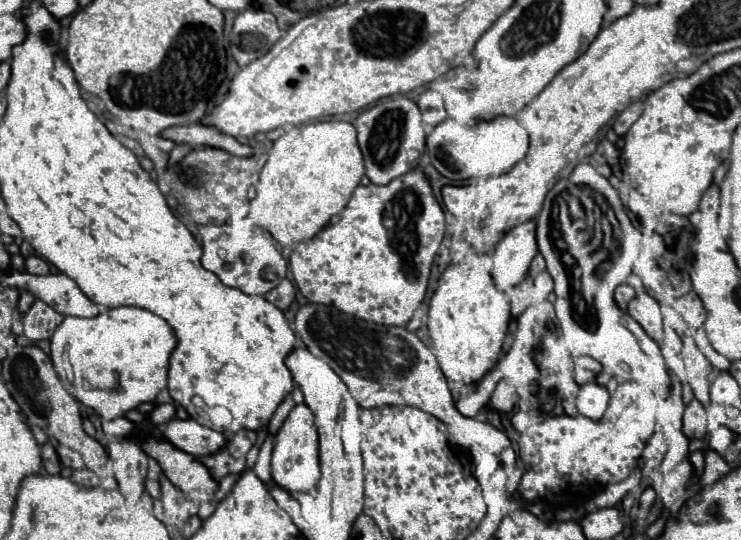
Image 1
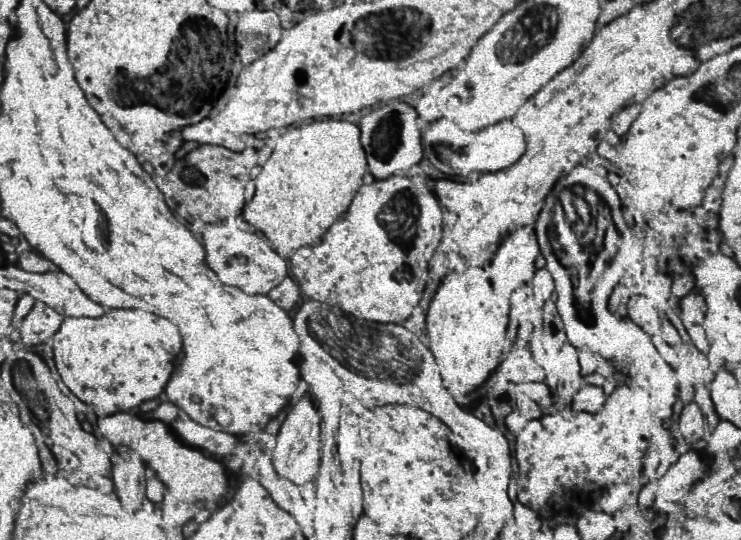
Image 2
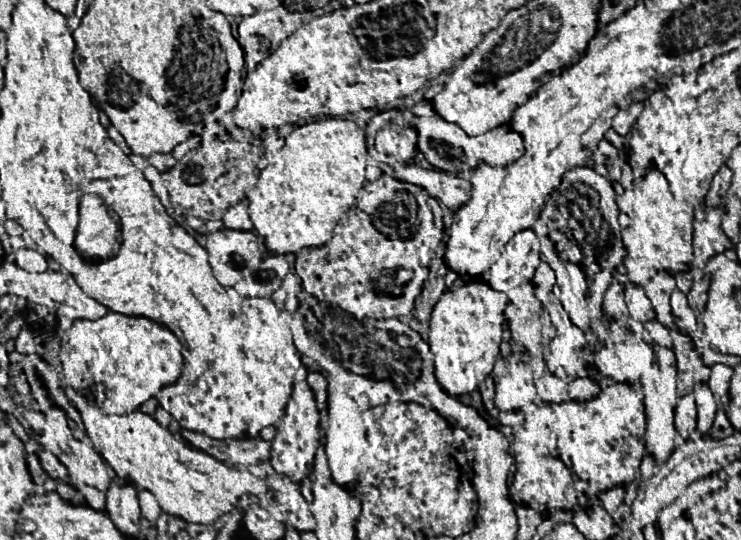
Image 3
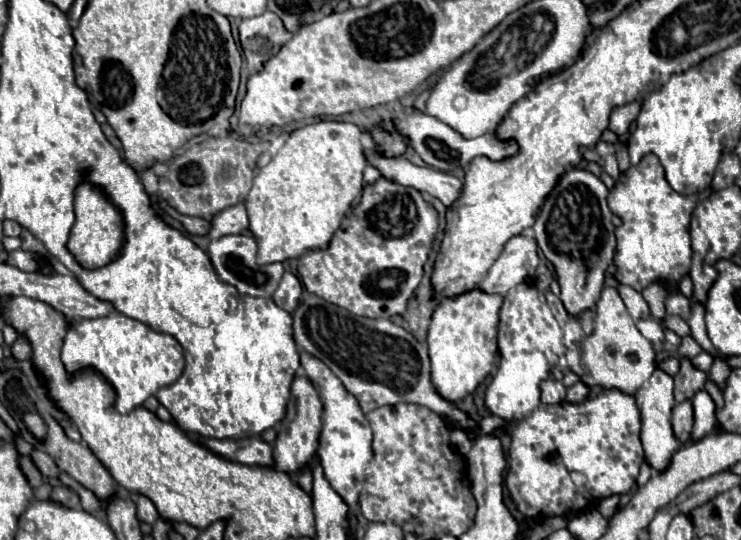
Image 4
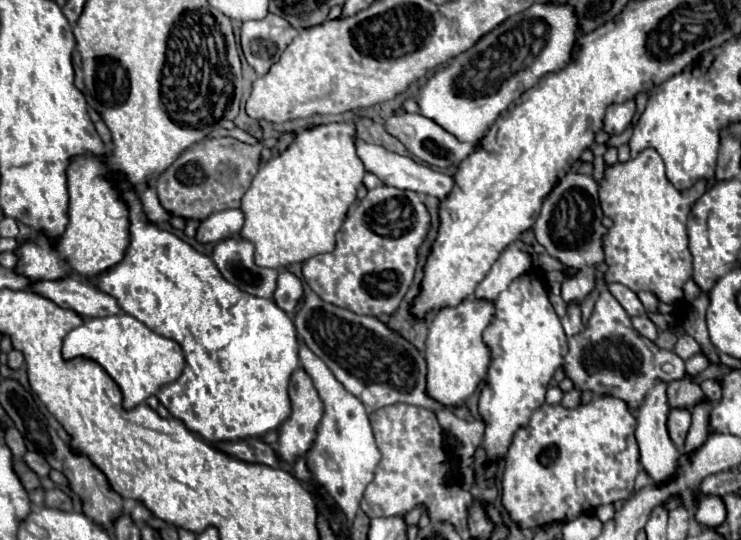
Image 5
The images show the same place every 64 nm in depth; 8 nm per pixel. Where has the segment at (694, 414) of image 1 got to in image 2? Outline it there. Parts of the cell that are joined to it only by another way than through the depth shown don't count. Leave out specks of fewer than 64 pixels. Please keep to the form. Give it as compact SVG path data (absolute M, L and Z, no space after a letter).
M690 402L684 406L680 416L680 432L688 442L702 440L704 436L704 412L700 412L700 404Z

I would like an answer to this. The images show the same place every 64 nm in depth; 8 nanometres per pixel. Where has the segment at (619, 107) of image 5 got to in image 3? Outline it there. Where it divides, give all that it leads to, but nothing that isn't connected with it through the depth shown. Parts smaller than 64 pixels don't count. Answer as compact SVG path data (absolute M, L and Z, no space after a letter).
M632 102L626 110L620 110L614 120L612 120L612 130L618 134L618 136L626 136L630 126L634 124L634 120L638 118L638 114L642 112L642 102Z

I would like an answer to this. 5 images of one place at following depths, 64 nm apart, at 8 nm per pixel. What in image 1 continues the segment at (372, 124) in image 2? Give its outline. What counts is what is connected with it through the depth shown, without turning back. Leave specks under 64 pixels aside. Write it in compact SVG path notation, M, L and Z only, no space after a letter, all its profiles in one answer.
M394 96L360 112L354 122L358 132L358 146L364 156L366 176L372 184L390 184L394 178L406 174L412 166L408 164L408 152L426 150L426 132L422 126L422 116L418 104L408 96Z

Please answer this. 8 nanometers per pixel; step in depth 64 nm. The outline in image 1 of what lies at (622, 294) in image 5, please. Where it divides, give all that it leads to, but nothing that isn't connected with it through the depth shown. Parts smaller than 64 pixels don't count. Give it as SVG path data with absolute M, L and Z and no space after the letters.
M642 292L642 294L638 294L630 304L628 304L628 314L644 328L644 332L652 338L652 340L656 340L656 342L660 342L662 340L662 314L660 314L660 306L658 306L658 302L650 296L650 294L646 294L646 292Z

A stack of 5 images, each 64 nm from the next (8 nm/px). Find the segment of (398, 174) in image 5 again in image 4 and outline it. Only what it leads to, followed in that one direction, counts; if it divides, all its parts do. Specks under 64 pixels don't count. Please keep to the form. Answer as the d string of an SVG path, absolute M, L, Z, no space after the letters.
M366 150L366 158L386 178L402 186L412 186L418 192L426 192L438 198L444 206L452 206L460 198L462 180L448 172L434 170L430 166L416 166L406 158L384 158L376 150Z

